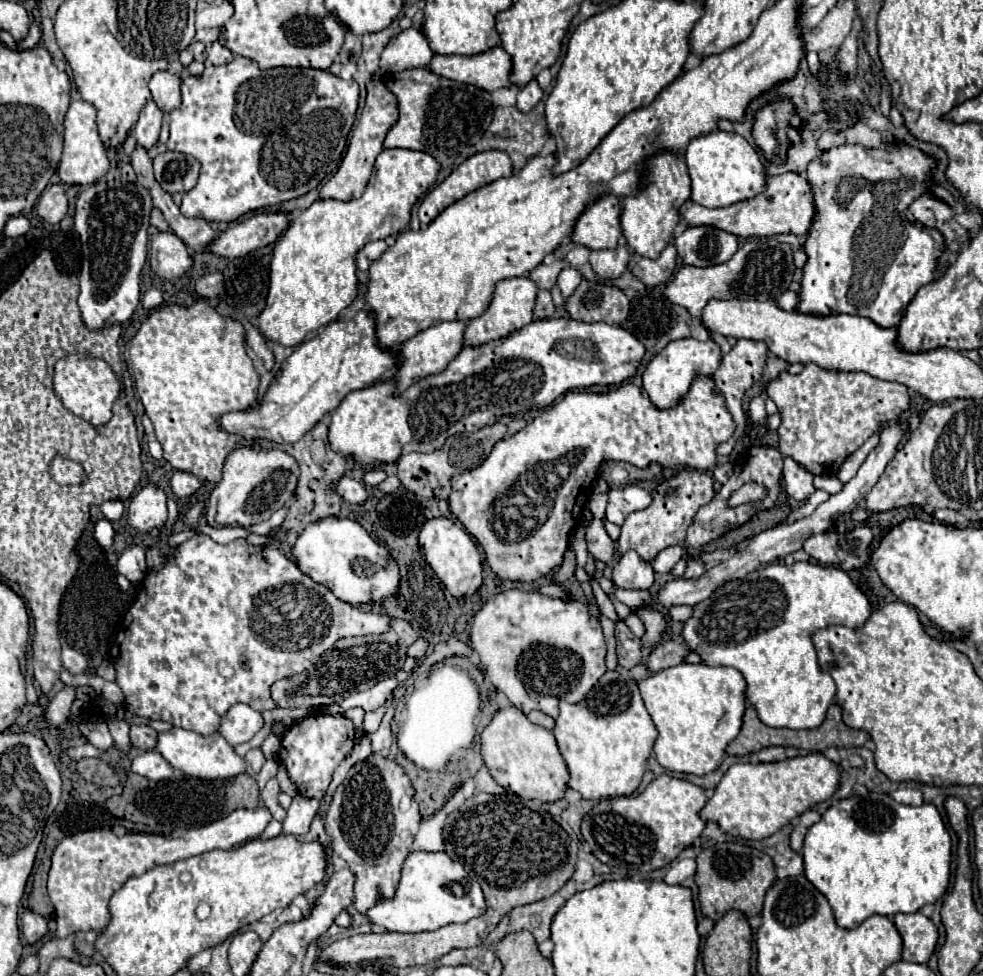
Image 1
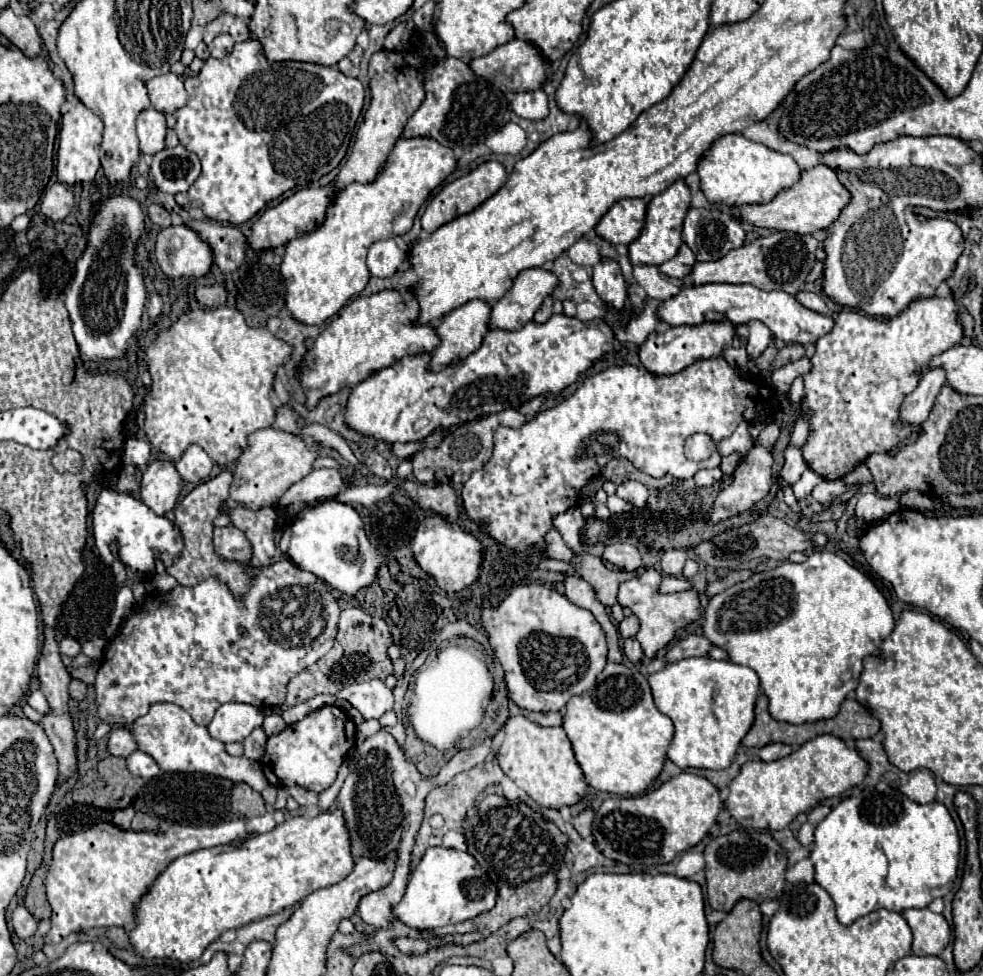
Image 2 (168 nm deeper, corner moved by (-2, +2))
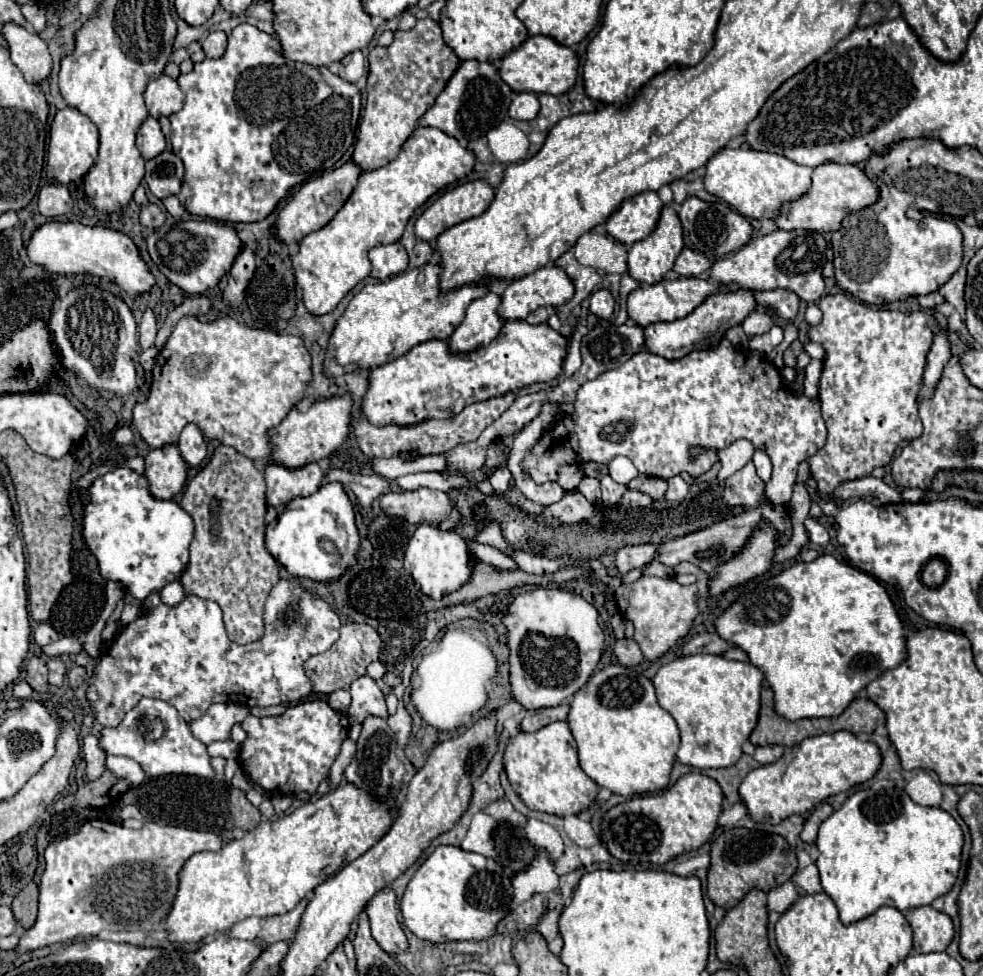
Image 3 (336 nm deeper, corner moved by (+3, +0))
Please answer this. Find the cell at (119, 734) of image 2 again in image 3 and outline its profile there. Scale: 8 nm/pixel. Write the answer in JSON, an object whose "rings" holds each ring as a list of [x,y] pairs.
{"rings":[[[88,734],[84,738],[84,758],[86,758],[86,780],[96,780],[106,770],[106,752],[100,748],[100,738]]]}

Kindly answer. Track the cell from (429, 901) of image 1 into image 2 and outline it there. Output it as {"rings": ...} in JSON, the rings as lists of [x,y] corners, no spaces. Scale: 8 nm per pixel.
{"rings":[[[439,846],[429,848],[419,866],[411,872],[407,892],[403,900],[393,908],[393,912],[407,926],[427,930],[471,920],[491,910],[495,906],[495,900],[497,886],[489,880],[489,876],[485,878],[483,868],[471,854]]]}

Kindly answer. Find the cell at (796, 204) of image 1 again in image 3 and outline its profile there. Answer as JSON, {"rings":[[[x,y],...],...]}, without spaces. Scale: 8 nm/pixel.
{"rings":[[[822,164],[814,168],[812,188],[792,202],[784,202],[778,216],[772,220],[780,230],[812,230],[812,232],[836,232],[846,214],[866,208],[878,200],[878,188],[866,178],[860,166],[854,164]]]}

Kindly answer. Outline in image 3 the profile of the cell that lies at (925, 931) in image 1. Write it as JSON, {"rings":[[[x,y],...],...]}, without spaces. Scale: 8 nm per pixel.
{"rings":[[[932,906],[908,910],[906,920],[914,932],[916,954],[944,952],[950,940],[954,938],[954,926],[950,916],[946,916],[944,912],[936,912]]]}

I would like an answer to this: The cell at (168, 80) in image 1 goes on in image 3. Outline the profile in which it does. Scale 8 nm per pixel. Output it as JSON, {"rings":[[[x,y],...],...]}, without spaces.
{"rings":[[[162,74],[156,80],[150,80],[144,100],[148,106],[150,116],[160,118],[160,116],[170,116],[178,112],[184,104],[184,92],[180,90],[178,82],[166,74]]]}

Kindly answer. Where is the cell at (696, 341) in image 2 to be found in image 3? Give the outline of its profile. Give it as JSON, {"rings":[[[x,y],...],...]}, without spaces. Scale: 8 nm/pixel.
{"rings":[[[720,286],[722,292],[706,298],[690,316],[674,322],[656,322],[644,326],[644,346],[648,352],[658,354],[666,360],[680,360],[688,356],[696,348],[710,348],[720,338],[726,336],[726,330],[732,326],[742,324],[742,320],[756,308],[754,296],[750,290],[728,290],[726,286]]]}

